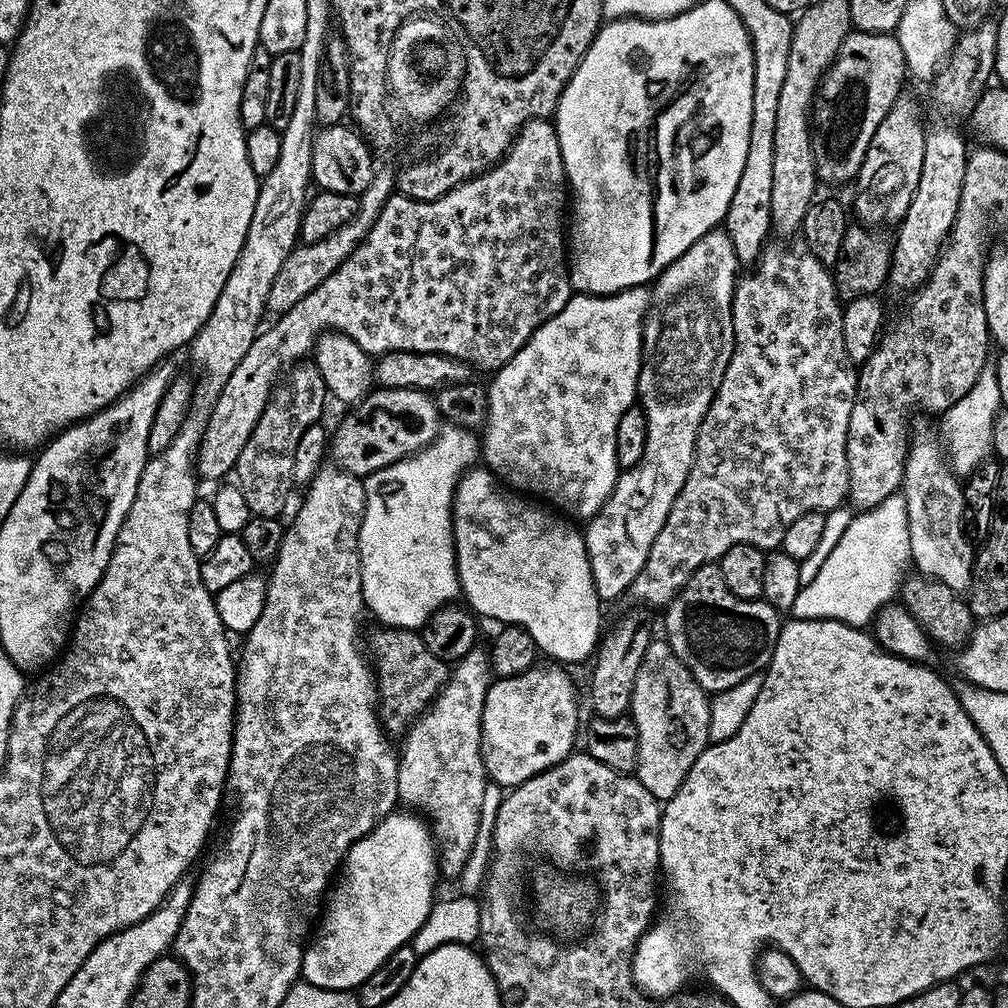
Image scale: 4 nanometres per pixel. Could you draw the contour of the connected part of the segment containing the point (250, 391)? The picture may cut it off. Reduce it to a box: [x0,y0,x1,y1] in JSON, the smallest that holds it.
[200,118,574,481]

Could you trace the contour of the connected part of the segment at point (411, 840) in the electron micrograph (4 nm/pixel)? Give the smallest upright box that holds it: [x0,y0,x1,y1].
[300,810,438,992]

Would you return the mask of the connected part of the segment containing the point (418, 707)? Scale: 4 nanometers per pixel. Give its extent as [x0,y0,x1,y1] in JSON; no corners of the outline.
[370,626,449,734]

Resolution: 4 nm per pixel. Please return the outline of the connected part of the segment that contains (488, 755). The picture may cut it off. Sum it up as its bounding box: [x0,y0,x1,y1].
[481,662,580,790]

